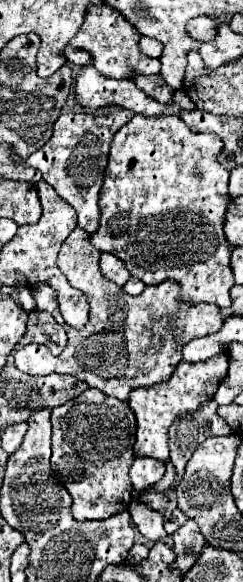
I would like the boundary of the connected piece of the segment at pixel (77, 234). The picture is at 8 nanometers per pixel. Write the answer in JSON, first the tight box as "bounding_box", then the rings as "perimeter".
{"bounding_box":[33,227,223,401],"perimeter":[[[75,227],[63,241],[57,265],[69,283],[87,295],[91,317],[89,323],[77,331],[65,325],[59,313],[55,291],[49,285],[37,284],[33,289],[37,309],[49,311],[69,337],[67,347],[57,357],[55,371],[73,375],[85,381],[89,387],[95,387],[121,401],[127,401],[129,393],[137,387],[149,387],[167,381],[175,365],[183,359],[183,345],[195,337],[217,333],[223,325],[217,305],[185,303],[181,297],[181,287],[173,279],[155,287],[145,287],[145,291],[137,297],[127,295],[119,285],[101,275],[99,251],[91,245],[89,233],[85,233],[81,227]]]}

